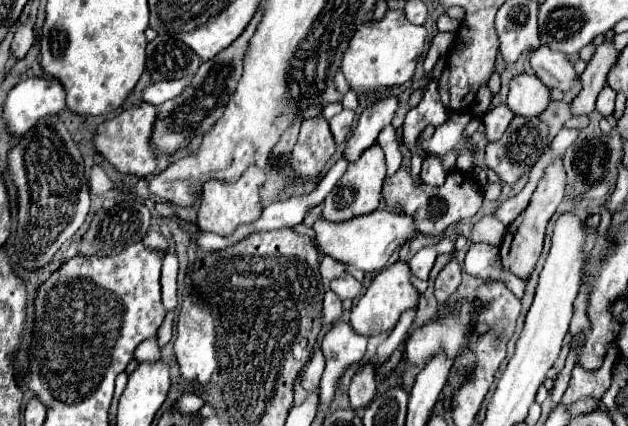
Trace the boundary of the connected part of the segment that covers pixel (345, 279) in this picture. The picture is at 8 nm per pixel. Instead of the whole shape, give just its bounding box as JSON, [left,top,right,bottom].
[331,272,361,300]

